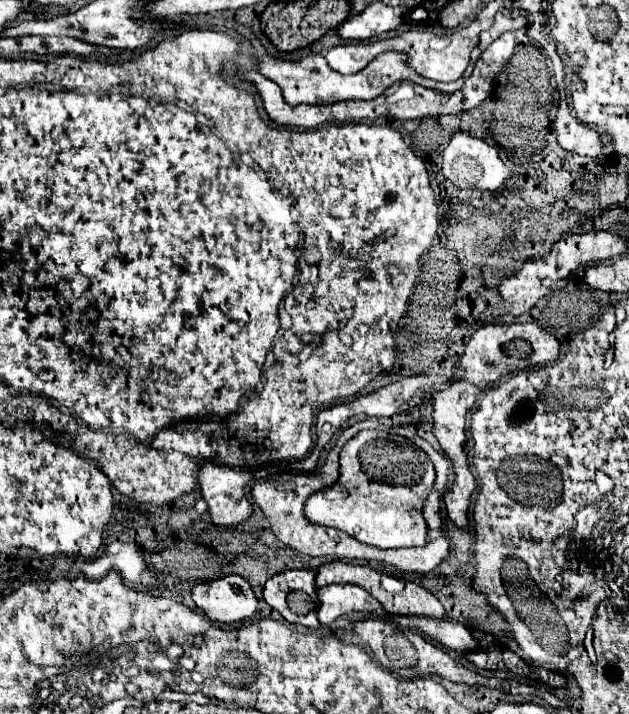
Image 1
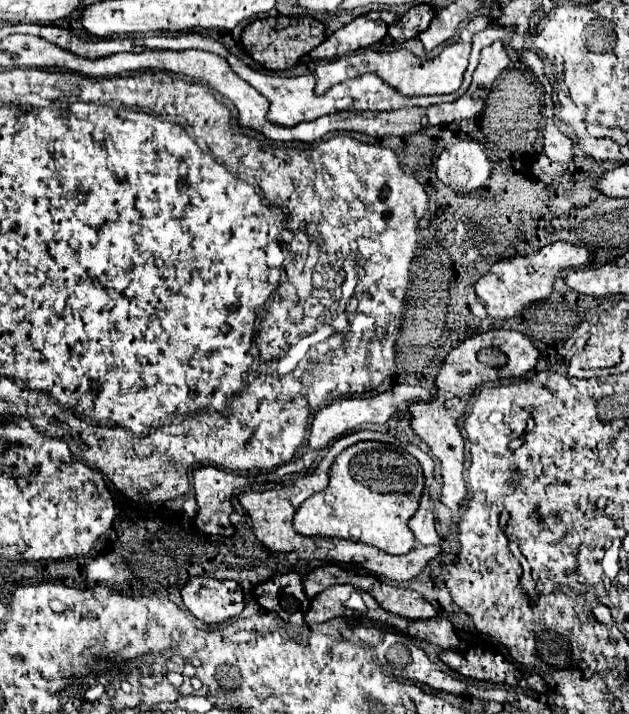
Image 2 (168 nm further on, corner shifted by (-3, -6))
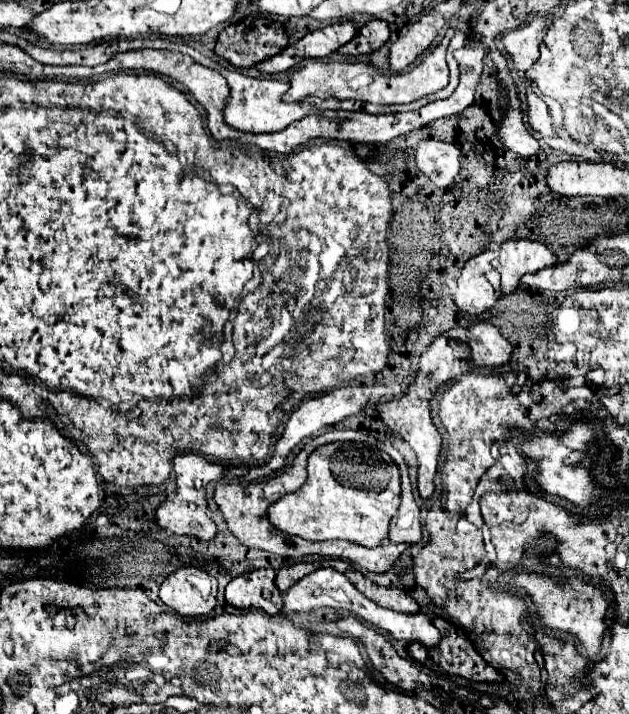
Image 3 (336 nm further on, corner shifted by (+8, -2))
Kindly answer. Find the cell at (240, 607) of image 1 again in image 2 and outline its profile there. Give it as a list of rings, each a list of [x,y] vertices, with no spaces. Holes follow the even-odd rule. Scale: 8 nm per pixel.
[[[191,578],[181,590],[183,604],[205,624],[219,624],[235,618],[245,608],[243,588],[233,580]]]

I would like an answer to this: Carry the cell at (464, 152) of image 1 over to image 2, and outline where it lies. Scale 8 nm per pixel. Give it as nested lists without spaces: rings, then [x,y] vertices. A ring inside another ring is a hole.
[[[461,140],[437,158],[437,176],[455,192],[473,192],[483,188],[493,172],[493,162],[483,146],[471,140]]]

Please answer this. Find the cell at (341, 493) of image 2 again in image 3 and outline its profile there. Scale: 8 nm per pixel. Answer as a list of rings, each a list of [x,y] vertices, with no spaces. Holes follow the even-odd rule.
[[[340,442],[324,444],[308,456],[306,482],[300,490],[282,496],[268,508],[268,520],[286,534],[294,534],[306,540],[348,540],[360,546],[380,546],[388,542],[388,524],[400,504],[400,472],[394,464],[388,468],[388,480],[384,484],[368,484],[368,488],[356,488],[356,484],[340,484],[332,476],[332,456],[336,456]]]

